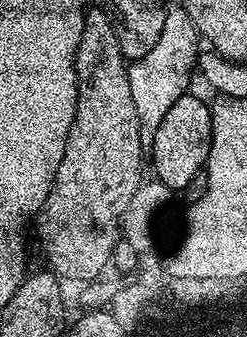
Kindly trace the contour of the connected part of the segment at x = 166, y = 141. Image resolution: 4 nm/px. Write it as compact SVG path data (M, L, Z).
M186 92L169 107L161 127L157 128L149 154L150 164L151 161L155 164L154 176L172 191L183 191L198 172L204 171L211 150L211 136L215 134L210 104L206 100L203 102L201 98L194 97L193 93Z

